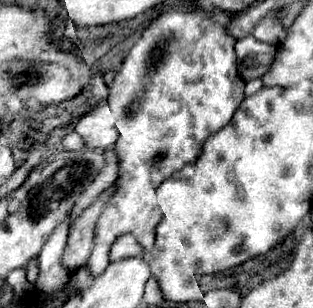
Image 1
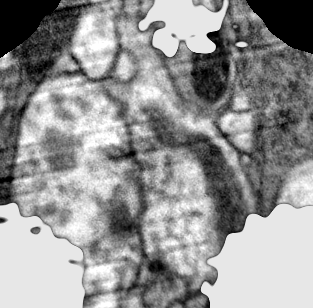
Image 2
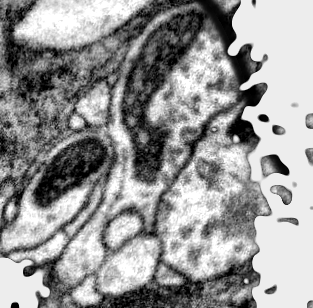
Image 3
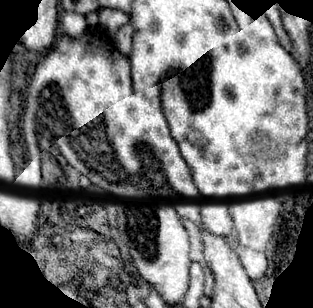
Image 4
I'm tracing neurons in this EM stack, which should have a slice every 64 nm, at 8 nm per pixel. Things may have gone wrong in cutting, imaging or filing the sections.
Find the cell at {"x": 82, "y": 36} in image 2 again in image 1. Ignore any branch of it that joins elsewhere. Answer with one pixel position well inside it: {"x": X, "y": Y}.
{"x": 118, "y": 291}

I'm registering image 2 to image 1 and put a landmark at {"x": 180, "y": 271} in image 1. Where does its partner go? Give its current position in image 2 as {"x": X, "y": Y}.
{"x": 67, "y": 97}

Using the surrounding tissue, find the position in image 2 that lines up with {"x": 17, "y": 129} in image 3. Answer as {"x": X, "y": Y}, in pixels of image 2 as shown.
{"x": 272, "y": 58}

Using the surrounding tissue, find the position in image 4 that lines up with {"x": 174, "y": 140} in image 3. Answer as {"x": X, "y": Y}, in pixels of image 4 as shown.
{"x": 166, "y": 162}

